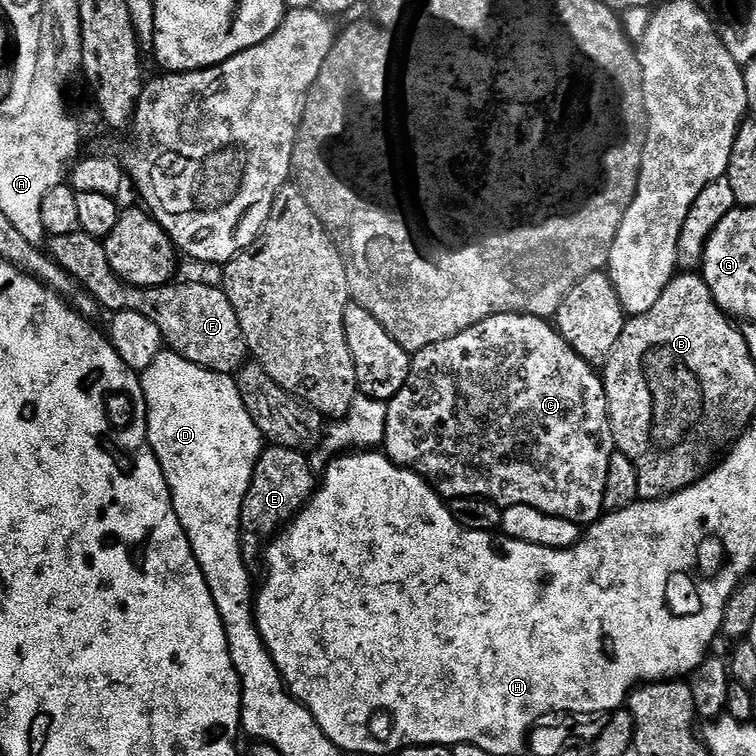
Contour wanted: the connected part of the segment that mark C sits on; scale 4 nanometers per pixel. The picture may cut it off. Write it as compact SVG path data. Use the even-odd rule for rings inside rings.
M495 312L490 318L470 326L470 330L462 330L462 334L446 338L446 342L426 346L426 350L415 353L411 361L412 369L408 372L402 390L398 390L393 400L387 401L388 417L385 422L382 451L388 459L424 477L436 489L438 495L449 501L463 496L479 496L481 500L491 500L496 506L534 506L546 514L566 518L581 526L595 524L605 515L604 491L608 488L608 471L612 468L614 445L604 382L601 373L584 361L568 345L566 338L562 338L551 319L517 312Z

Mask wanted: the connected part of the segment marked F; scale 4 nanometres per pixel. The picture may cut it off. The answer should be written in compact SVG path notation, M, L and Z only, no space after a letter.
M81 230L70 234L48 236L46 251L54 262L58 262L58 266L62 266L62 270L66 270L66 274L73 276L76 283L82 285L95 298L101 309L109 308L109 313L112 314L133 312L134 314L142 314L142 318L150 318L150 322L154 322L154 326L158 326L165 345L171 351L177 352L182 358L186 358L203 368L209 368L211 372L225 374L239 373L240 369L249 363L248 343L242 334L238 314L234 314L234 306L223 287L216 285L215 288L212 284L176 284L177 282L169 282L163 284L160 288L139 288L133 284L127 284L125 280L118 278L118 274L114 274L114 270L106 258L103 239L96 239Z

